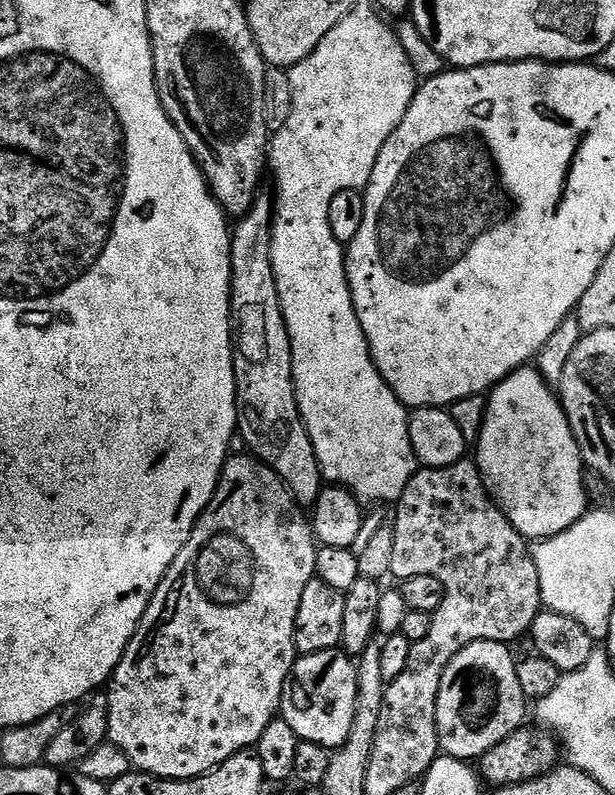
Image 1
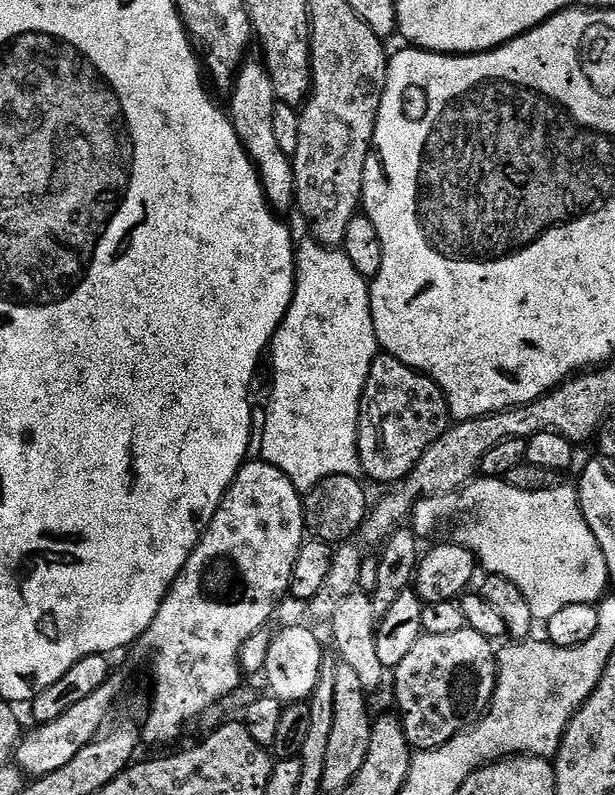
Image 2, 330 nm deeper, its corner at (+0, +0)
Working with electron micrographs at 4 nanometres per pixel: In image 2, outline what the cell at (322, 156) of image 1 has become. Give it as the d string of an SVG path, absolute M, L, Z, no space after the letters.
M305 239L304 245L296 248L296 289L292 295L290 306L284 315L284 321L278 326L276 335L272 337L270 345L270 357L272 356L272 393L268 396L268 413L264 416L264 433L259 433L258 448L259 455L270 466L278 466L286 478L301 492L307 494L316 488L324 479L332 475L350 475L359 477L361 475L358 430L360 399L363 396L363 388L366 386L367 376L370 374L371 364L375 362L378 355L376 342L376 331L374 330L374 318L370 306L369 281L358 270L354 270L354 262L346 258L343 250L327 248L325 244L317 244L315 240Z

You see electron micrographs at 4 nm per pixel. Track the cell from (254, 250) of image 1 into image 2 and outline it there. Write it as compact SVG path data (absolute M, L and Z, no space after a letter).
M248 58L240 65L240 71L232 81L230 95L232 95L232 101L226 104L226 111L232 118L232 125L242 146L256 165L256 173L260 175L260 181L264 187L264 197L277 213L285 214L284 212L293 211L296 191L292 161L286 153L282 152L277 139L274 138L273 119L277 104L274 82L270 82L268 71L264 69L259 59Z

